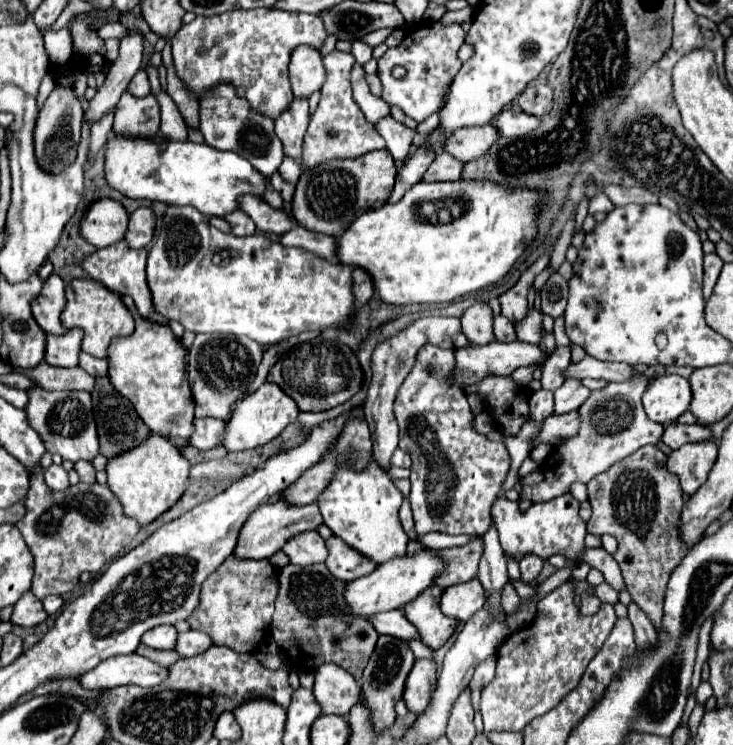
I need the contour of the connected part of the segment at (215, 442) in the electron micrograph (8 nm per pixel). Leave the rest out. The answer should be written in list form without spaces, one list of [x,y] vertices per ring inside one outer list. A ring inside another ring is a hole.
[[[197,418],[195,420],[195,432],[189,438],[189,444],[199,450],[211,450],[221,446],[223,442],[223,420],[215,418]]]

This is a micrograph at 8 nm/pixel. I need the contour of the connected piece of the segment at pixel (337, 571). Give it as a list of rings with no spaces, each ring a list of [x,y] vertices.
[[[337,536],[327,538],[325,544],[329,550],[325,564],[331,570],[331,574],[335,574],[335,578],[339,578],[343,582],[351,582],[361,576],[367,576],[377,568],[377,564],[371,558],[365,558],[363,554],[359,554],[357,550],[347,546]]]

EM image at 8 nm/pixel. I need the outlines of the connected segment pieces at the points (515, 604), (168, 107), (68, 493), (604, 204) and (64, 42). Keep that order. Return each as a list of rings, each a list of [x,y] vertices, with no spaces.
[[[507,582],[507,584],[503,586],[503,590],[501,590],[501,592],[503,592],[503,594],[501,594],[501,604],[503,604],[505,612],[507,612],[507,614],[515,612],[515,610],[519,608],[519,602],[521,602],[521,598],[517,596],[517,592],[515,592],[513,584],[511,584],[511,582]]]
[[[147,68],[146,72],[150,81],[151,93],[155,94],[160,107],[160,133],[174,140],[186,140],[188,132],[184,119],[172,98],[162,90],[158,70]]]
[[[41,466],[31,470],[29,480],[27,498],[23,500],[27,512],[15,526],[19,526],[19,532],[35,558],[31,592],[39,600],[49,594],[71,592],[83,572],[97,574],[105,564],[117,558],[139,532],[139,524],[121,514],[119,500],[111,494],[107,484],[79,482],[77,486],[55,492],[45,484]]]
[[[595,194],[595,198],[591,198],[591,204],[589,204],[589,214],[597,214],[597,212],[609,212],[613,208],[611,200],[605,196],[605,194]]]
[[[65,27],[61,30],[55,30],[55,32],[47,32],[43,38],[45,38],[45,48],[49,54],[49,60],[65,62],[71,58],[73,42],[71,42],[69,28]]]

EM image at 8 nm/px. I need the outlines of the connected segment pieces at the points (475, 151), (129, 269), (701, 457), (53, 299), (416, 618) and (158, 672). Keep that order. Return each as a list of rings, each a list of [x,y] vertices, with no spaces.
[[[463,126],[453,130],[451,134],[445,134],[443,138],[443,150],[455,156],[461,162],[477,160],[481,154],[487,152],[487,148],[499,138],[499,132],[495,126]]]
[[[121,240],[113,246],[95,250],[93,254],[85,256],[81,262],[81,268],[85,270],[85,274],[91,280],[101,282],[113,294],[131,296],[139,314],[149,314],[149,312],[153,312],[153,306],[151,306],[151,292],[149,292],[147,278],[145,278],[145,262],[147,262],[147,250],[145,248],[133,250],[133,248],[129,248],[129,244],[125,240]]]
[[[703,440],[683,444],[679,450],[671,452],[667,468],[671,468],[671,472],[679,476],[683,492],[695,494],[697,488],[703,486],[703,482],[707,480],[707,474],[715,464],[715,460],[717,460],[717,442]]]
[[[51,274],[43,282],[43,290],[41,290],[39,298],[35,300],[33,316],[47,334],[59,336],[65,332],[65,328],[61,326],[61,320],[59,320],[63,308],[65,308],[65,282],[57,274]]]
[[[433,586],[431,590],[425,590],[415,602],[409,602],[403,610],[407,620],[417,628],[421,642],[427,644],[431,650],[441,648],[453,634],[457,620],[447,618],[439,610],[439,598],[443,590],[439,586]]]
[[[127,654],[127,656],[107,658],[95,670],[81,674],[79,684],[85,690],[101,690],[101,688],[107,690],[107,688],[117,688],[123,684],[151,688],[163,682],[163,678],[167,678],[165,666],[155,666],[151,660],[143,656]]]

